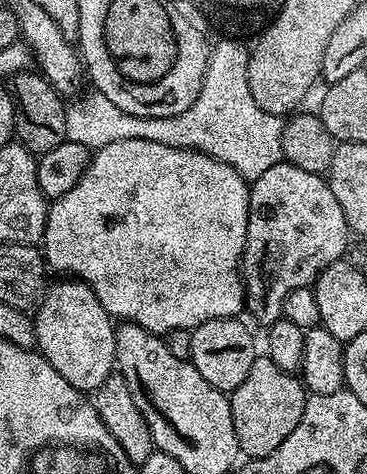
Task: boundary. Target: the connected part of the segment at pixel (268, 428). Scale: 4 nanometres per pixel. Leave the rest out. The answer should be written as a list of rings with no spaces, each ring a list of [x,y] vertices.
[[[267,354],[258,355],[255,362],[251,362],[251,370],[247,370],[247,378],[239,382],[239,386],[229,396],[231,418],[235,422],[235,438],[239,438],[239,446],[246,457],[256,458],[271,454],[271,450],[279,450],[283,446],[283,438],[299,426],[299,418],[303,418],[303,410],[307,399],[307,389],[294,373],[275,366],[273,359]]]

